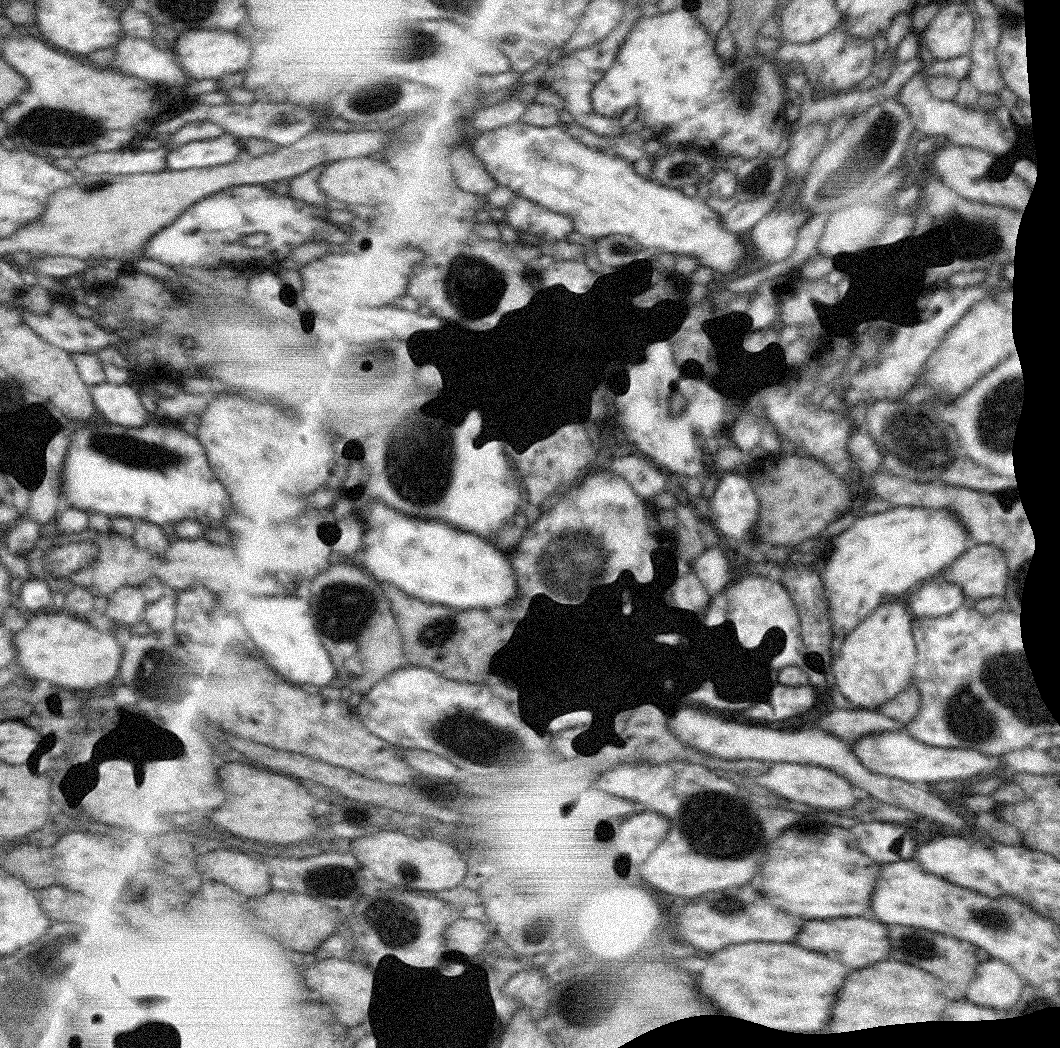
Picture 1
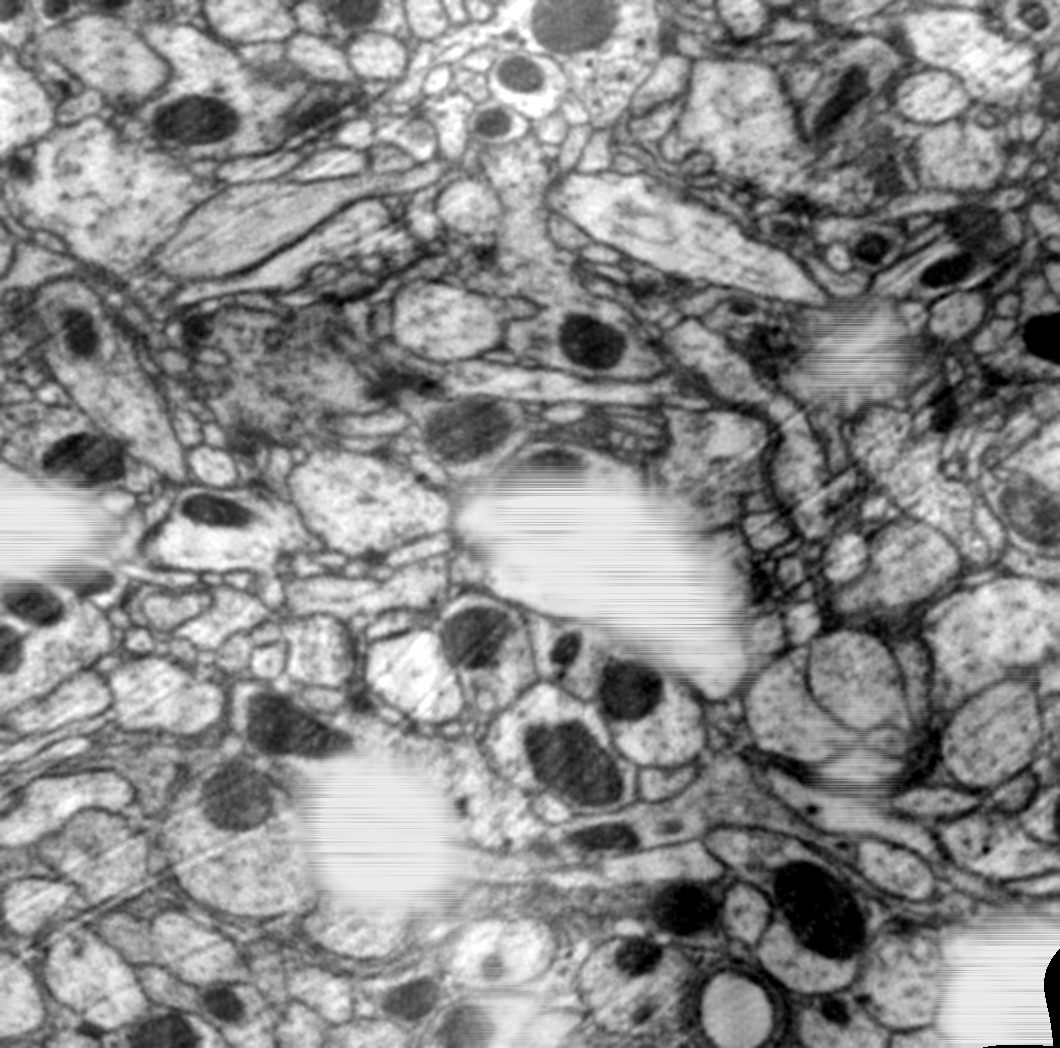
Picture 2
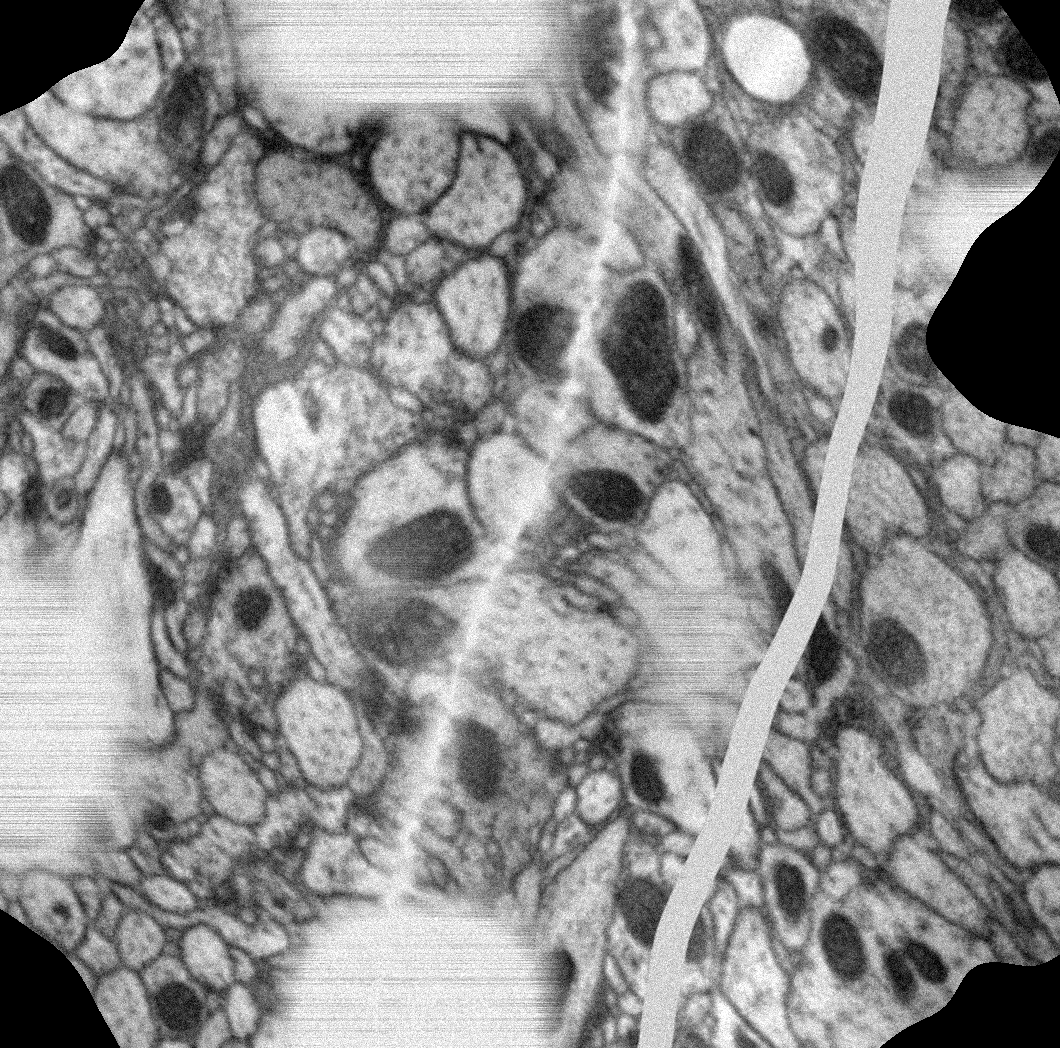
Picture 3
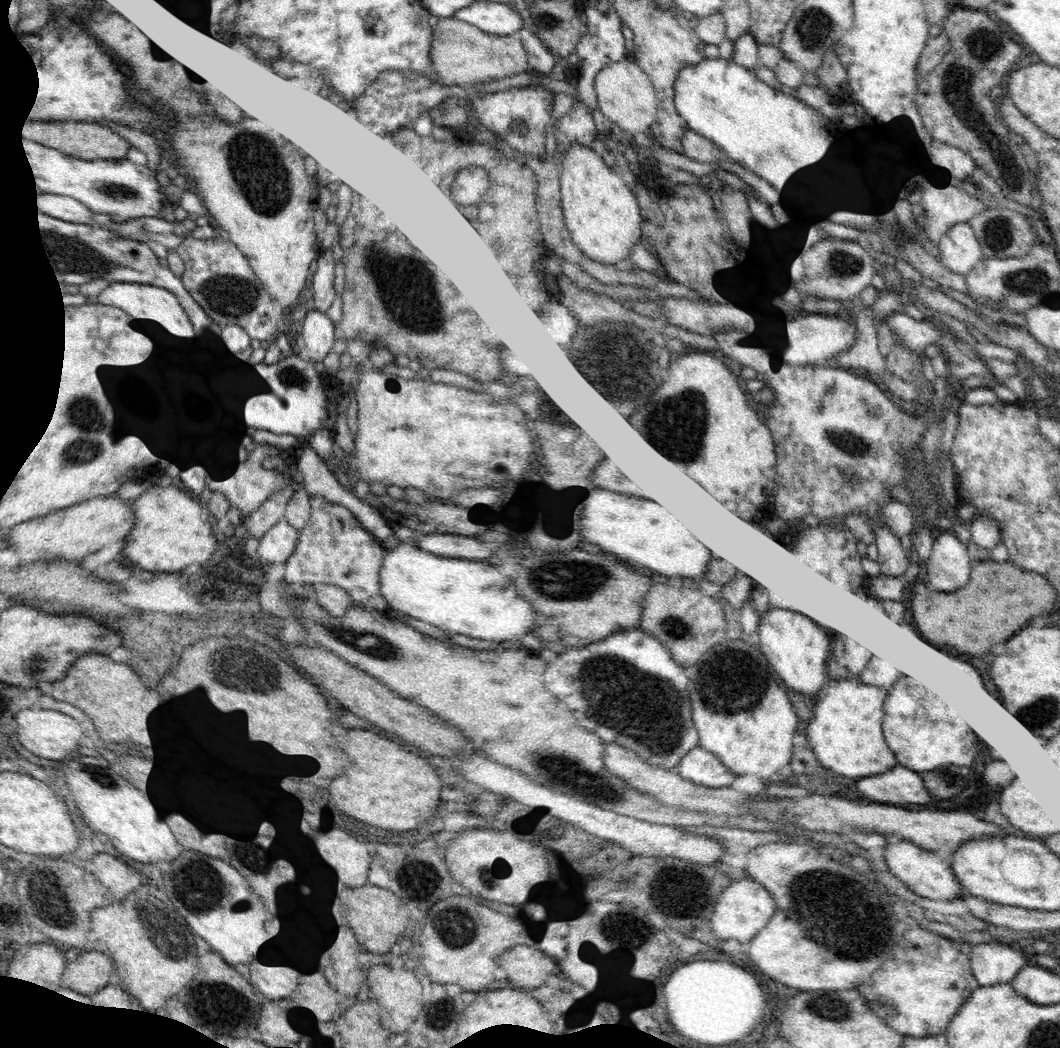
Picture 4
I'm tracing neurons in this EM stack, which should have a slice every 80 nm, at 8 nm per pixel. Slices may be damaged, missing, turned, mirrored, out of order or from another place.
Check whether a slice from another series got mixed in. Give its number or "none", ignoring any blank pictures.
none

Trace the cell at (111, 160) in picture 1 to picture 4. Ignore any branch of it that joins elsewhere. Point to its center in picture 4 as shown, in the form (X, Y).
(446, 6)

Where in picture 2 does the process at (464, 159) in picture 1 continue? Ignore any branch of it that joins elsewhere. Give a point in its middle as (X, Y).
(564, 233)

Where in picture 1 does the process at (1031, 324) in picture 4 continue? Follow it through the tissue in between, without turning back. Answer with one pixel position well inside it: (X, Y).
(848, 231)

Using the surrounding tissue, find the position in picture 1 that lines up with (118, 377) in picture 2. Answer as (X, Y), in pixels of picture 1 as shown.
(20, 327)

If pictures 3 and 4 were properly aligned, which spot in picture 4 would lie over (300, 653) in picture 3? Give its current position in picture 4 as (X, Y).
(657, 272)

